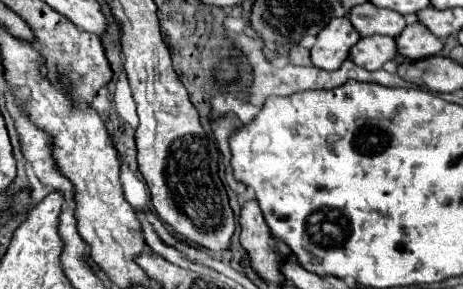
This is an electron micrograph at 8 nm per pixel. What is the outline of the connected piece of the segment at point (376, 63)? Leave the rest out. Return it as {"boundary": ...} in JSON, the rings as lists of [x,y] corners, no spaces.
{"boundary":[[[369,36],[361,38],[349,52],[349,58],[365,68],[365,70],[379,70],[385,62],[393,60],[397,54],[397,44],[395,38],[385,38],[385,36]]]}

